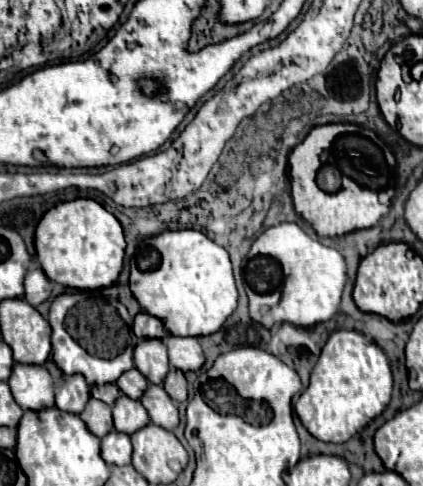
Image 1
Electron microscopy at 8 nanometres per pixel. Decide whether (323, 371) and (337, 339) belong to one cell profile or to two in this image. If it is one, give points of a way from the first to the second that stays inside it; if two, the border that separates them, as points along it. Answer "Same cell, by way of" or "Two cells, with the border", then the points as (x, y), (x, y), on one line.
Same cell, by way of (324, 355)

